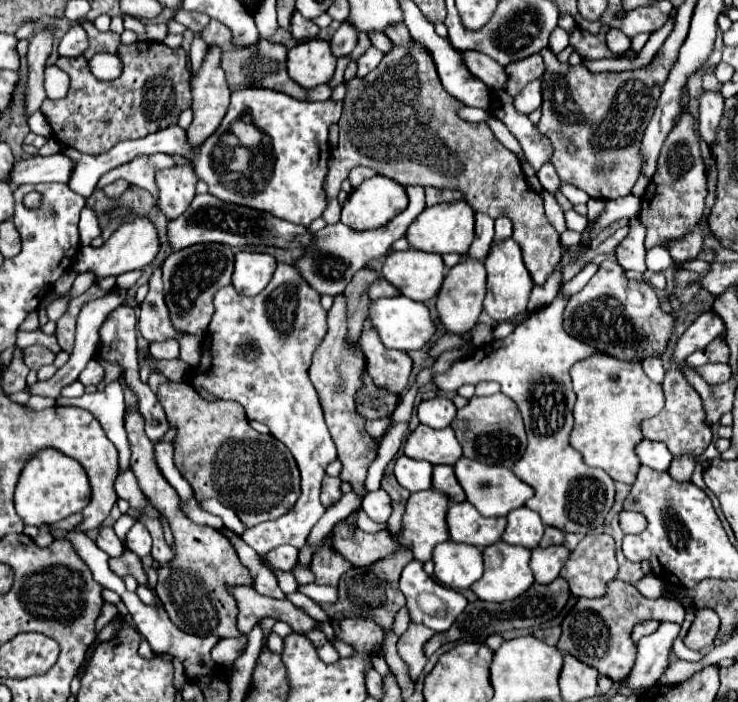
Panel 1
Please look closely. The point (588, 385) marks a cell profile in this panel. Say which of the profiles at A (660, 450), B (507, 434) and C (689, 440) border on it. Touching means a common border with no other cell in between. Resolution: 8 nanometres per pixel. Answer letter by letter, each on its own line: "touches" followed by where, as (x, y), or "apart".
A: touches (635, 452)
B: apart
C: touches (656, 413)

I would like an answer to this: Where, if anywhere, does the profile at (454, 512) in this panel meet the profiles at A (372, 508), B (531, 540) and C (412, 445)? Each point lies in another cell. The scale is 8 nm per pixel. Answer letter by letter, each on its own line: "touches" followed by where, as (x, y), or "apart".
A: apart
B: touches (505, 527)
C: apart

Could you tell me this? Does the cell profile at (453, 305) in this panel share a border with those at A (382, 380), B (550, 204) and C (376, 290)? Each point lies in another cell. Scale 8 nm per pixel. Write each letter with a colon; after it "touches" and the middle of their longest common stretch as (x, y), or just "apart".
A: apart
B: apart
C: apart

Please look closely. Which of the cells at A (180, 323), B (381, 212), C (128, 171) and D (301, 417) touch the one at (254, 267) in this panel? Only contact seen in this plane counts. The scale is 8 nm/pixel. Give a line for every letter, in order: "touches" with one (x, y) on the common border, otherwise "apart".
A: touches (234, 266)
B: apart
C: apart
D: touches (260, 291)

